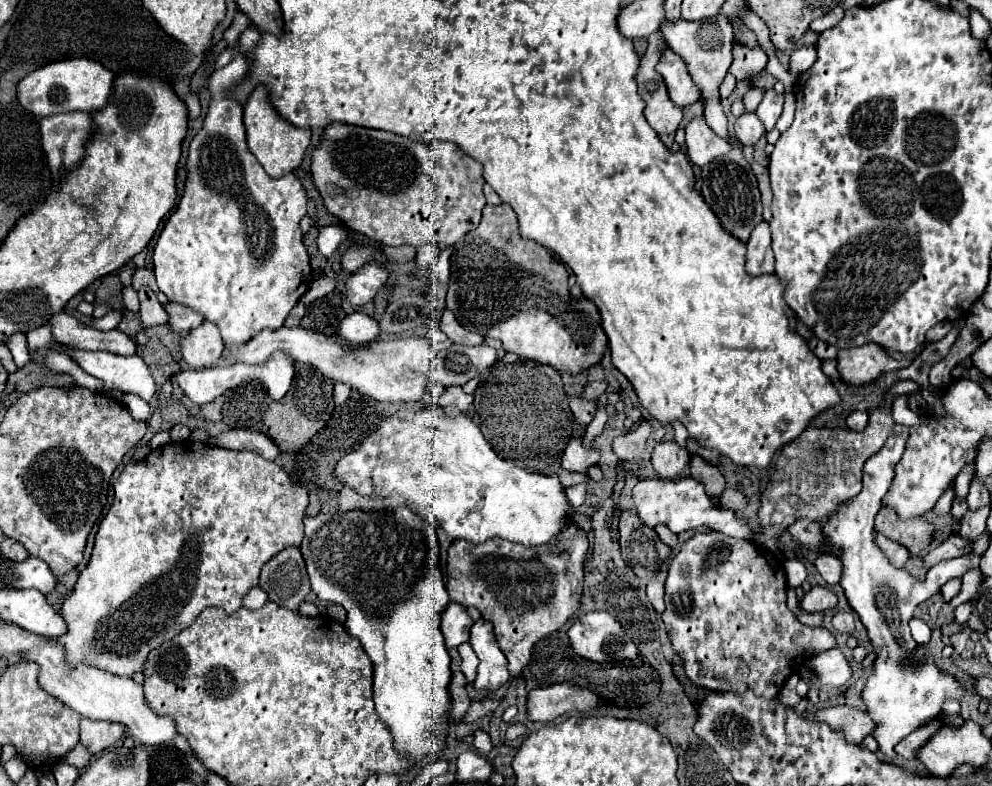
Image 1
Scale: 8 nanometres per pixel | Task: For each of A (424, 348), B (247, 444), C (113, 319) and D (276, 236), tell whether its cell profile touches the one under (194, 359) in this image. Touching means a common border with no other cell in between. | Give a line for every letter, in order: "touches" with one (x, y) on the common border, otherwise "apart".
A: touches (220, 355)
B: apart
C: apart
D: touches (219, 330)

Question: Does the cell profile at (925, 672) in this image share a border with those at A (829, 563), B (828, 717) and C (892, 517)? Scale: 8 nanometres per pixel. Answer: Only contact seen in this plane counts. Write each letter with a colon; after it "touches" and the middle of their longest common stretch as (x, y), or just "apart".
A: touches (839, 560)
B: touches (872, 719)
C: touches (875, 517)

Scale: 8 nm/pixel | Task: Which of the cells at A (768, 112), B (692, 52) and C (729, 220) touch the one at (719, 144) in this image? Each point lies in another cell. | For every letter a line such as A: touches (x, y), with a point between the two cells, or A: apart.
A: apart
B: touches (713, 130)
C: touches (716, 158)

